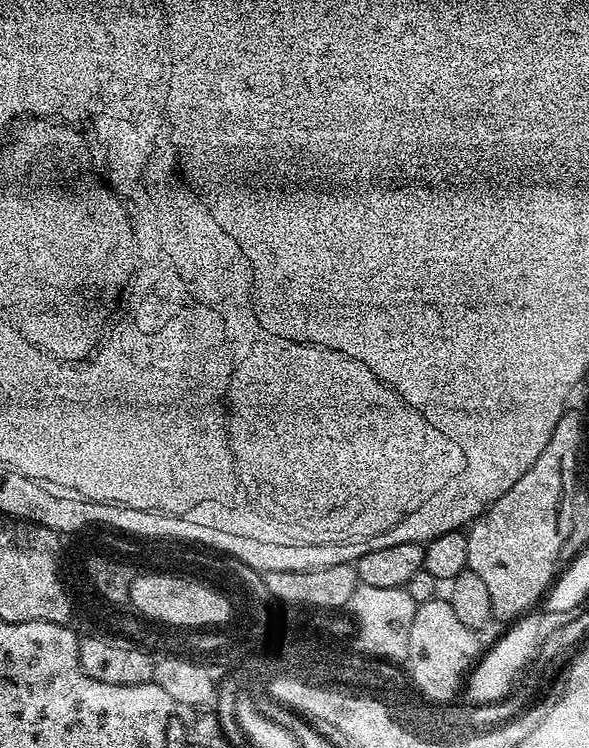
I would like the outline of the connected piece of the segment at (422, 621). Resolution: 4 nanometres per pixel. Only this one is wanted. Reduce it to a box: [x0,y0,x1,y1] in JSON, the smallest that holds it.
[408,598,482,700]

